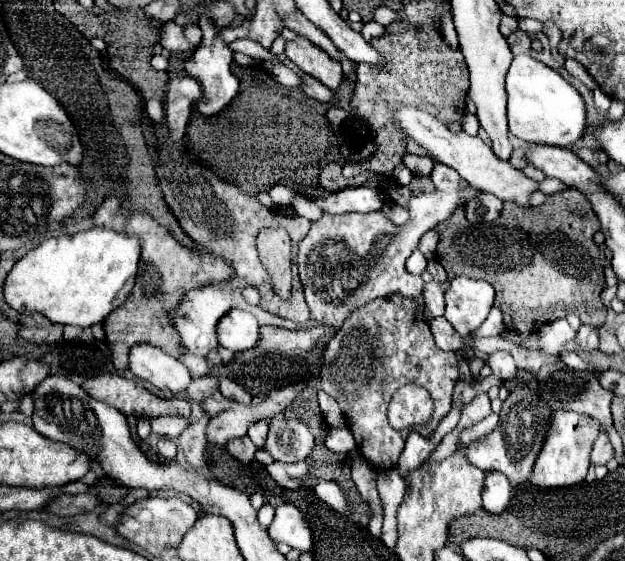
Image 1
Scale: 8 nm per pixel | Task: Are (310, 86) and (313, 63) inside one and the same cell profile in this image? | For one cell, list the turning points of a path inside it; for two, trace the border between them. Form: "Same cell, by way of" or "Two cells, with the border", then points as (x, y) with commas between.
Two cells, with the border (301, 72), (311, 75), (312, 77), (314, 77), (314, 79), (318, 79), (318, 81), (326, 85), (326, 87), (328, 87), (329, 90), (335, 92)

